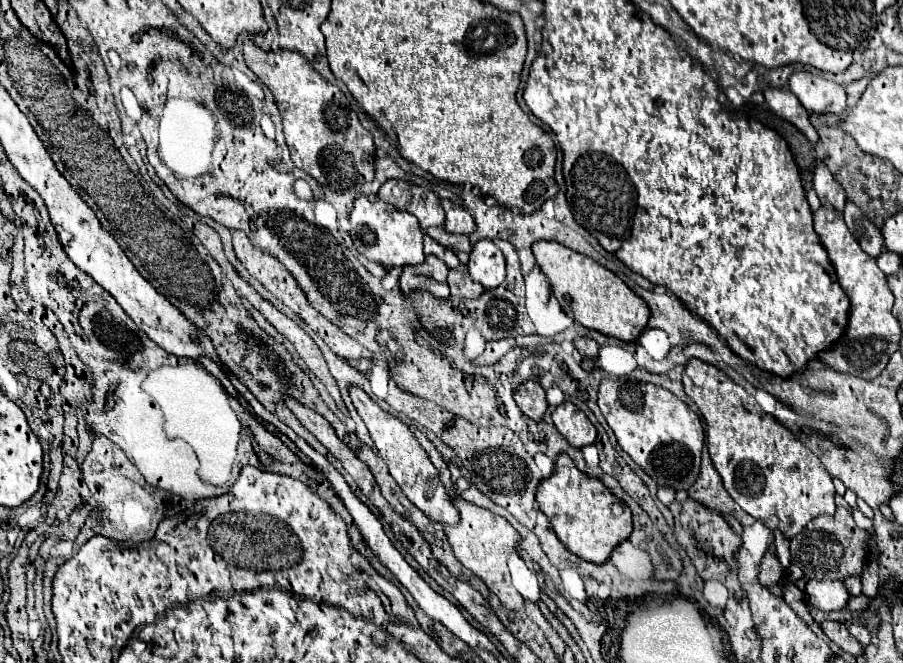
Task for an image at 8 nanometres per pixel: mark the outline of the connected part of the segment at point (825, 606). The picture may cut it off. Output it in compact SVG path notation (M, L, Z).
M812 579L806 585L806 595L812 605L816 605L820 611L826 611L826 613L840 611L842 607L846 607L846 603L850 599L850 593L842 581Z

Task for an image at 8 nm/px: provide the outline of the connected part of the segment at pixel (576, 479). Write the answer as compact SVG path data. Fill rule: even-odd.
M566 453L558 455L554 473L544 479L536 491L536 503L540 511L550 517L552 529L556 531L558 539L566 545L568 551L592 563L606 563L614 547L620 541L628 539L628 535L632 533L630 507L626 505L622 515L612 515L610 505L614 503L614 499L616 497L600 479L582 473Z

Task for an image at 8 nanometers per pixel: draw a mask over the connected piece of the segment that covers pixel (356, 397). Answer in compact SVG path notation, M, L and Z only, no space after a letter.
M350 389L350 397L352 397L352 403L354 403L358 415L362 417L362 421L366 423L366 427L370 431L370 437L372 437L376 449L378 449L378 455L386 461L390 475L400 485L404 495L422 513L426 513L432 521L438 521L442 525L458 525L460 515L458 515L456 507L452 505L450 497L446 495L446 489L440 481L440 475L438 475L436 467L432 465L428 453L422 449L422 445L412 435L412 431L400 419L396 419L394 415L380 409L362 389Z

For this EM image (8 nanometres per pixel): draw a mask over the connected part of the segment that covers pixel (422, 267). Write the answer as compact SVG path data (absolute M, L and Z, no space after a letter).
M426 255L424 263L404 267L404 273L400 277L400 287L406 293L420 287L422 291L430 291L436 297L444 299L450 295L446 275L448 275L446 263L434 255Z

